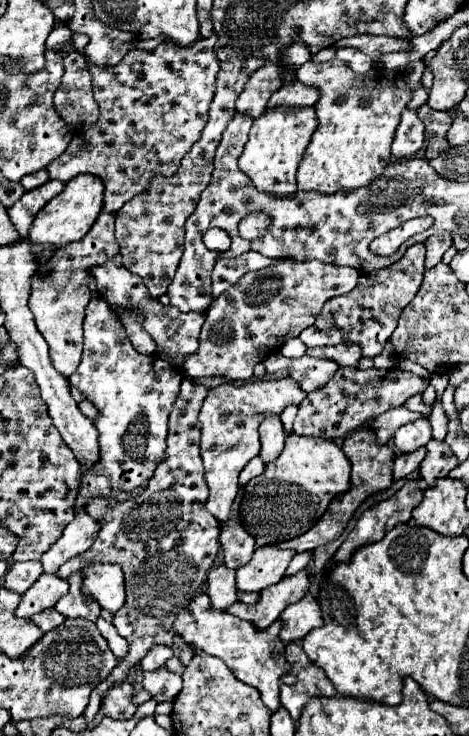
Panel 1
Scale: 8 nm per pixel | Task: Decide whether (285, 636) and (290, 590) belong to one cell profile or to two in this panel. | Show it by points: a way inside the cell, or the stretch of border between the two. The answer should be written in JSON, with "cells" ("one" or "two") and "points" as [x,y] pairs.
{"cells":"two","points":[[279,620],[280,614],[290,604],[295,604],[297,601],[300,601],[303,598],[303,595],[308,591]]}

